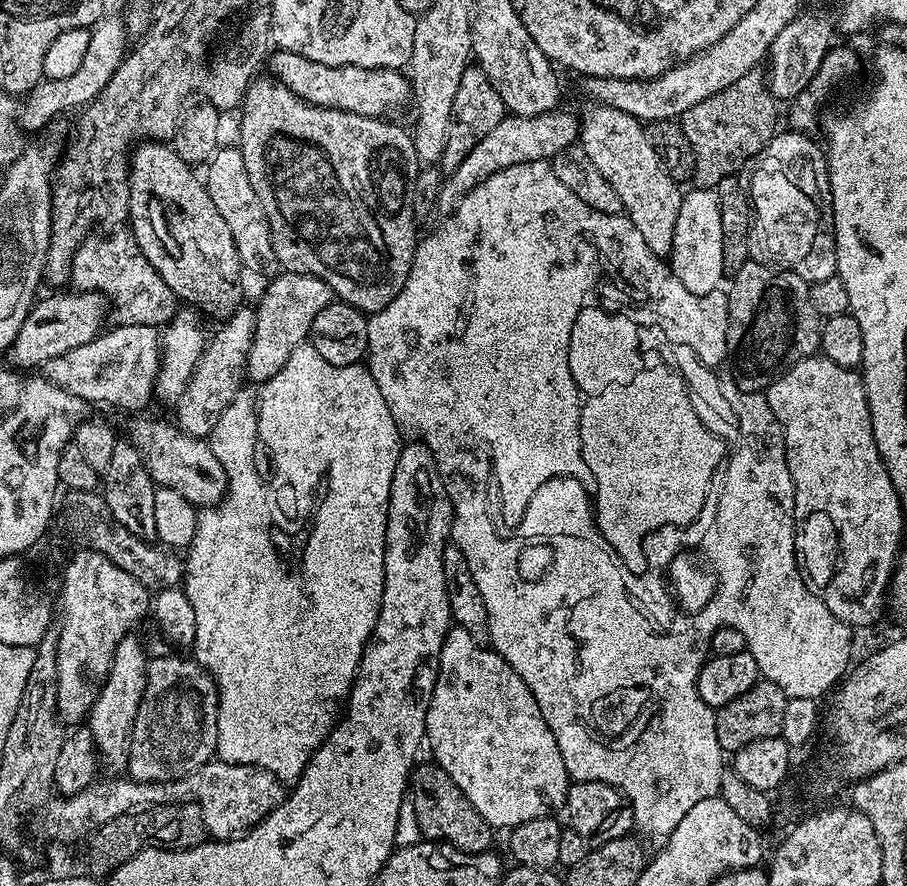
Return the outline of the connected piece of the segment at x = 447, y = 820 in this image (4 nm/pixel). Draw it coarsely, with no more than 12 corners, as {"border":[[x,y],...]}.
{"border":[[439,764],[410,773],[423,839],[481,847],[482,821]]}

